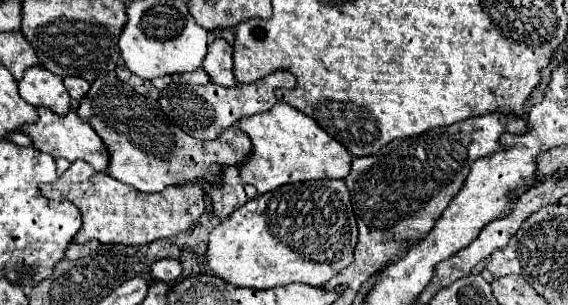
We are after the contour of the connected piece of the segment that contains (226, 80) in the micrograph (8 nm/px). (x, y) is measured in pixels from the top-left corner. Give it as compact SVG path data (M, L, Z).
M223 38L211 40L203 70L211 76L211 82L227 88L235 86L237 80L233 76L233 46L227 44Z

